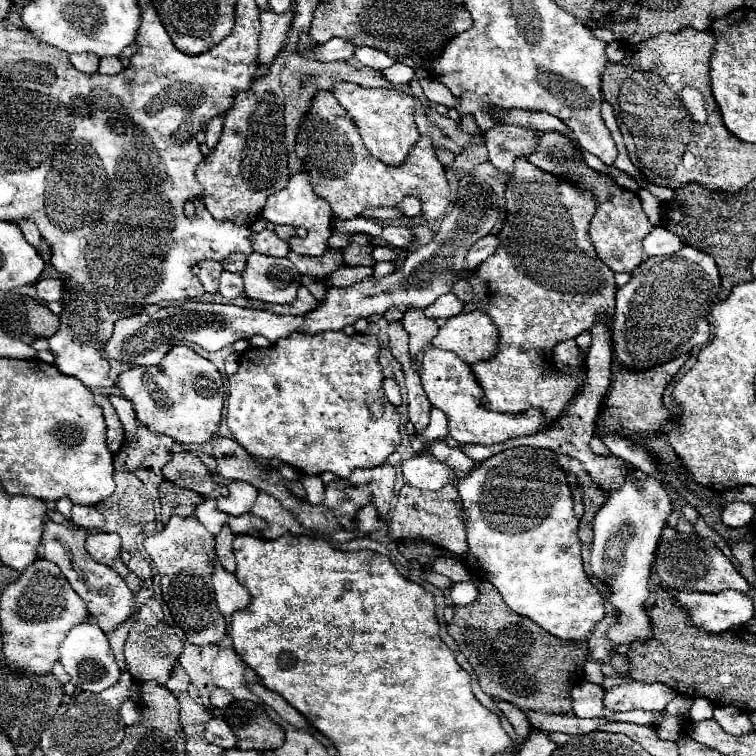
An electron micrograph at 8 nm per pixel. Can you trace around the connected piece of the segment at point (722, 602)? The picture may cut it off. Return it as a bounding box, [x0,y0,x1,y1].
[672,592,754,634]

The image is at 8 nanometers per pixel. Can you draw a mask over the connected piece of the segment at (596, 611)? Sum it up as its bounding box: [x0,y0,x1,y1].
[402,446,606,640]

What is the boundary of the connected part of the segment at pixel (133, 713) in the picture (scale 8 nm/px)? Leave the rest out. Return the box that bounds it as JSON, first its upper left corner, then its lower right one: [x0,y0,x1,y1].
[122,700,140,726]

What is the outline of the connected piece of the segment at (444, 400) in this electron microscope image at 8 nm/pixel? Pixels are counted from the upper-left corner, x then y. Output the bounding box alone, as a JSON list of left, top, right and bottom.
[422,348,556,446]

